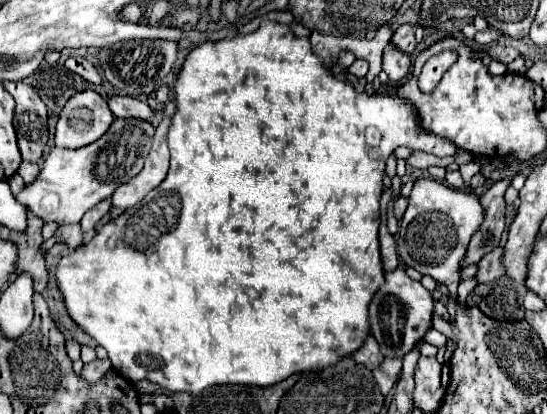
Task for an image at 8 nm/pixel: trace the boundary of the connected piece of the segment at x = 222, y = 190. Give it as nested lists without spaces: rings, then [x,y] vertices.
[[[263,21],[253,33],[247,33],[247,35],[235,35],[235,37],[227,37],[227,39],[221,39],[221,41],[215,41],[215,43],[207,41],[207,43],[201,43],[201,45],[193,47],[187,53],[185,63],[183,63],[183,67],[181,67],[181,71],[179,71],[173,87],[171,87],[171,91],[173,91],[173,99],[177,103],[177,111],[171,117],[171,125],[169,125],[169,133],[167,133],[167,143],[169,143],[169,151],[171,151],[169,175],[165,177],[165,181],[159,187],[155,187],[155,191],[151,191],[143,201],[139,201],[139,205],[133,205],[131,209],[127,209],[117,219],[113,219],[107,225],[103,225],[101,231],[97,231],[89,241],[85,241],[81,247],[77,247],[71,255],[63,255],[61,261],[55,267],[55,281],[57,281],[57,287],[59,287],[61,295],[63,295],[63,303],[67,307],[69,317],[73,319],[73,323],[77,327],[81,327],[89,337],[93,337],[97,345],[107,349],[109,359],[113,363],[113,369],[117,373],[121,373],[123,377],[127,377],[133,383],[137,383],[141,379],[151,379],[153,383],[157,383],[157,385],[161,385],[161,387],[165,387],[169,391],[199,393],[205,387],[227,385],[227,383],[275,385],[275,381],[283,381],[283,379],[287,379],[293,373],[301,373],[301,371],[313,369],[313,367],[323,369],[323,367],[333,365],[335,361],[351,355],[355,349],[359,349],[359,345],[363,345],[363,337],[369,335],[369,329],[367,329],[367,305],[371,303],[371,297],[375,295],[375,289],[379,289],[379,285],[383,285],[383,265],[381,265],[381,255],[379,255],[377,231],[379,231],[379,223],[381,223],[381,213],[379,213],[379,199],[381,199],[381,193],[383,193],[381,179],[385,175],[385,161],[387,161],[387,157],[397,147],[401,147],[401,145],[403,147],[411,147],[415,151],[431,153],[431,155],[437,155],[437,157],[455,155],[457,147],[451,141],[447,141],[447,139],[443,139],[443,137],[439,137],[435,133],[429,133],[425,127],[421,129],[419,121],[417,121],[417,115],[415,115],[415,109],[413,109],[413,103],[409,99],[389,97],[389,95],[371,95],[371,97],[367,97],[367,93],[357,93],[351,83],[335,77],[331,73],[331,69],[327,69],[323,65],[323,61],[311,51],[311,43],[309,43],[307,37],[295,37],[293,31],[289,29],[289,25],[281,25],[281,23],[275,23],[275,21]]]

